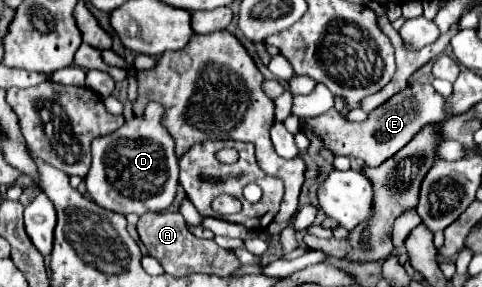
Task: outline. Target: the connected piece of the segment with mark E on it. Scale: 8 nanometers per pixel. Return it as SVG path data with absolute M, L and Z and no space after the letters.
M414 84L394 94L376 110L372 110L364 122L348 122L334 108L330 108L326 114L320 114L316 118L304 118L300 122L302 132L318 136L324 148L334 156L350 156L366 162L368 166L380 166L384 160L394 156L402 146L406 146L418 134L418 130L448 118L450 114L446 110L446 100L432 88L432 84Z

